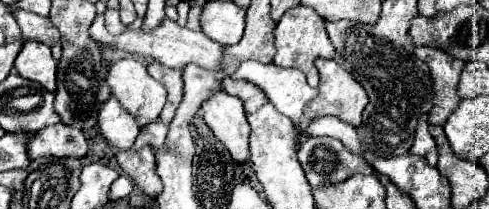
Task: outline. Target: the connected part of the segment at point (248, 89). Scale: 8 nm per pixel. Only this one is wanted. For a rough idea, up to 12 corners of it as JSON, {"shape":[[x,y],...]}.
{"shape":[[222,79],[222,91],[240,97],[246,113],[254,113],[268,101],[248,81]]}

